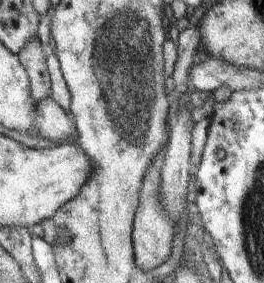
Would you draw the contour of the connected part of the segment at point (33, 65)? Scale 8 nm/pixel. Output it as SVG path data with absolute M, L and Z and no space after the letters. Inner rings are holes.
M39 39L32 40L25 46L17 57L27 71L30 81L32 98L38 102L51 98L51 82L47 71L46 56L41 50Z

